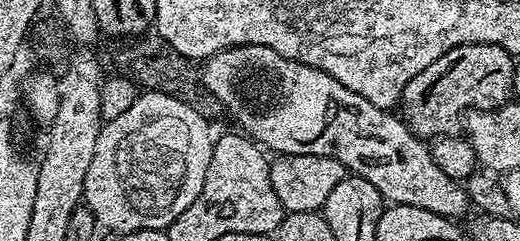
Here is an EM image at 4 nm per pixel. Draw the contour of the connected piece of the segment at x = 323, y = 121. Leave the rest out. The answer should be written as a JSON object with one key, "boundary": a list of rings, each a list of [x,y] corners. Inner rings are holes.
{"boundary":[[[241,45],[210,55],[202,64],[201,82],[208,96],[212,95],[225,110],[231,111],[239,126],[236,128],[242,134],[253,137],[268,152],[275,151],[271,153],[279,155],[328,155],[341,161],[350,174],[369,181],[369,185],[376,187],[388,204],[400,203],[429,209],[429,213],[437,213],[452,221],[462,220],[462,215],[468,214],[471,199],[466,186],[460,180],[450,179],[441,173],[437,161],[433,161],[430,146],[413,134],[398,114],[365,101],[361,93],[345,89],[341,81],[329,77],[329,73],[321,69],[313,69],[313,65],[281,57],[281,53],[265,45]]]}

